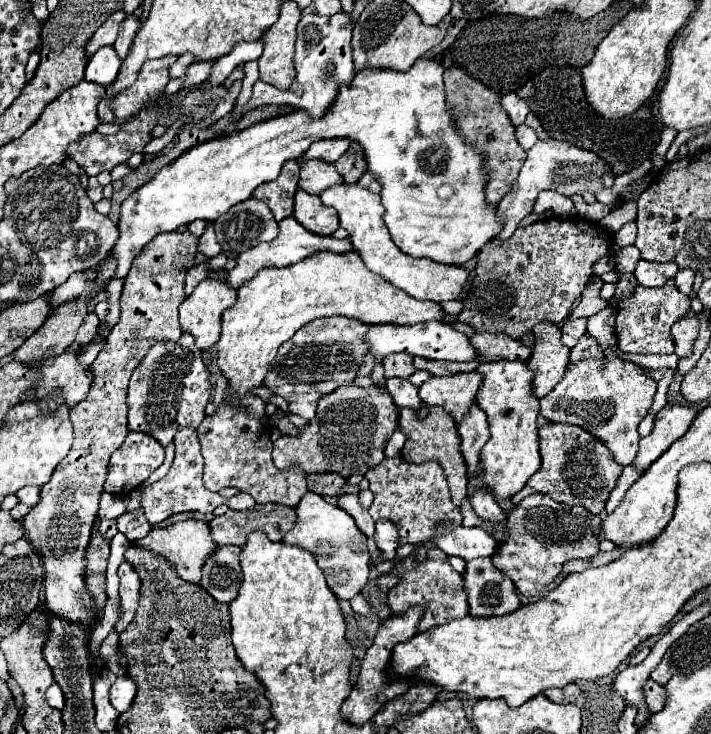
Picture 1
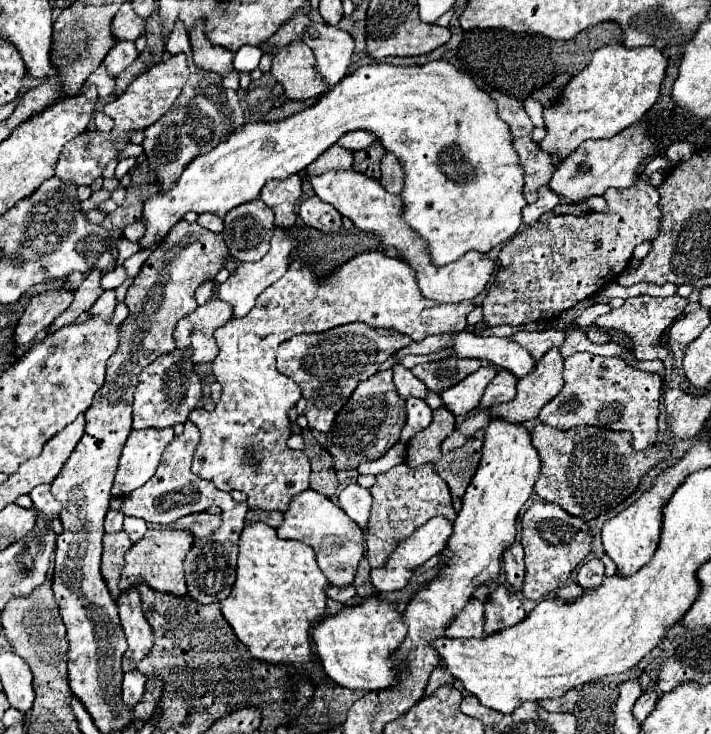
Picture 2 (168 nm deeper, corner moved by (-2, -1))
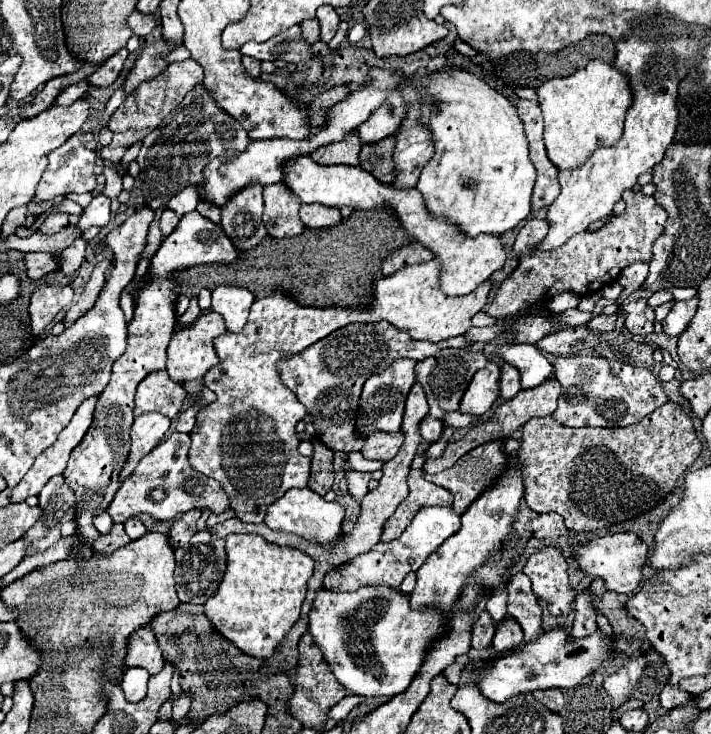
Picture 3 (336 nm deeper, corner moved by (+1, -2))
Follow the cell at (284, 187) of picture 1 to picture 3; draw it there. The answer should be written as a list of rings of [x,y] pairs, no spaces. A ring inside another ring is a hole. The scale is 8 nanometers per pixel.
[[[285,183],[265,185],[263,199],[265,199],[263,223],[271,237],[293,237],[305,229],[297,215],[301,205],[299,197]]]

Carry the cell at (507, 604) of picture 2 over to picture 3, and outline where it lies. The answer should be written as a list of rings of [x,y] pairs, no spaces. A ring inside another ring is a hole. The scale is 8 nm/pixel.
[[[507,617],[507,619],[497,623],[495,637],[493,637],[493,649],[495,651],[505,653],[507,649],[519,647],[521,641],[523,641],[523,629],[513,617]]]

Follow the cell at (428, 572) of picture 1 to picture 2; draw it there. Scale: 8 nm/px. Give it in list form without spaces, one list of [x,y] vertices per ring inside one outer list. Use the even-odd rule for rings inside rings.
[[[472,598],[464,612],[446,628],[448,638],[482,638],[484,634],[484,604]]]

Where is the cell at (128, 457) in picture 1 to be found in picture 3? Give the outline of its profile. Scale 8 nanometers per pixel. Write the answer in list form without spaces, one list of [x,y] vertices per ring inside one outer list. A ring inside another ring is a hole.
[[[147,413],[147,415],[135,419],[135,423],[131,427],[131,451],[129,451],[129,457],[119,475],[121,483],[125,479],[129,479],[131,473],[135,471],[135,467],[139,465],[139,461],[163,441],[169,425],[171,425],[171,421],[159,413]]]

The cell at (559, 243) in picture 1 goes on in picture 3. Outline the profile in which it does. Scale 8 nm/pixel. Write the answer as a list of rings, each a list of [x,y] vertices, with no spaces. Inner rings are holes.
[[[627,191],[623,193],[623,201],[627,203],[625,211],[619,217],[613,217],[607,221],[605,227],[593,233],[581,233],[575,235],[571,241],[567,241],[563,247],[555,251],[541,251],[539,243],[549,231],[549,221],[545,219],[529,219],[525,227],[517,233],[517,239],[513,243],[513,251],[519,257],[519,265],[513,269],[513,273],[499,285],[499,291],[487,309],[487,315],[495,317],[497,321],[505,321],[507,317],[519,315],[523,309],[527,309],[531,303],[547,301],[559,293],[571,291],[579,297],[591,295],[601,291],[603,287],[611,285],[619,273],[629,267],[631,263],[645,259],[651,259],[651,247],[655,239],[661,237],[665,223],[667,223],[667,211],[657,205],[653,197],[643,195],[641,191]]]

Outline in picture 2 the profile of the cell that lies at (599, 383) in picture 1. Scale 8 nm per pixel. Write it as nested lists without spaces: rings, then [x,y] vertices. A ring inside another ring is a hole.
[[[574,354],[564,360],[564,388],[540,410],[540,422],[568,430],[578,424],[628,430],[634,436],[634,450],[644,450],[658,436],[658,404],[662,380],[658,374],[628,366],[622,358],[604,358],[596,354]]]

